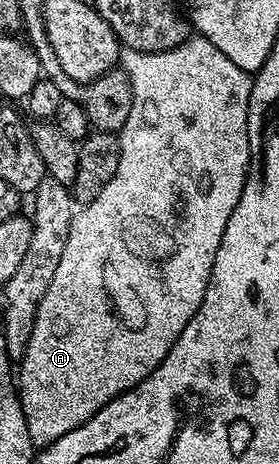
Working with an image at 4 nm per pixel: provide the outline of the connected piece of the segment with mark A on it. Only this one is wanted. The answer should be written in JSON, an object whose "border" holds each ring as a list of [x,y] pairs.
{"border":[[[191,36],[177,48],[165,52],[124,49],[119,55],[118,65],[131,81],[133,108],[129,108],[129,120],[125,120],[122,130],[117,134],[119,159],[116,174],[111,176],[91,203],[80,205],[76,209],[69,224],[69,240],[65,240],[65,252],[61,252],[61,264],[57,264],[57,272],[53,272],[49,288],[45,288],[41,304],[37,304],[29,344],[17,366],[19,403],[23,409],[25,424],[29,428],[31,445],[35,448],[45,447],[53,440],[65,436],[65,432],[73,432],[73,428],[84,426],[102,406],[109,404],[109,400],[141,384],[141,380],[148,378],[163,363],[165,356],[169,356],[169,348],[173,348],[177,336],[185,332],[185,324],[193,320],[197,308],[201,308],[201,300],[205,300],[213,256],[217,256],[221,236],[225,236],[225,224],[229,224],[229,216],[233,216],[233,208],[237,208],[237,200],[241,200],[241,188],[245,188],[245,180],[251,167],[247,113],[253,78],[237,68],[237,64],[233,64],[233,60],[229,60],[229,56],[221,52],[221,48],[209,44],[209,40]]]}

